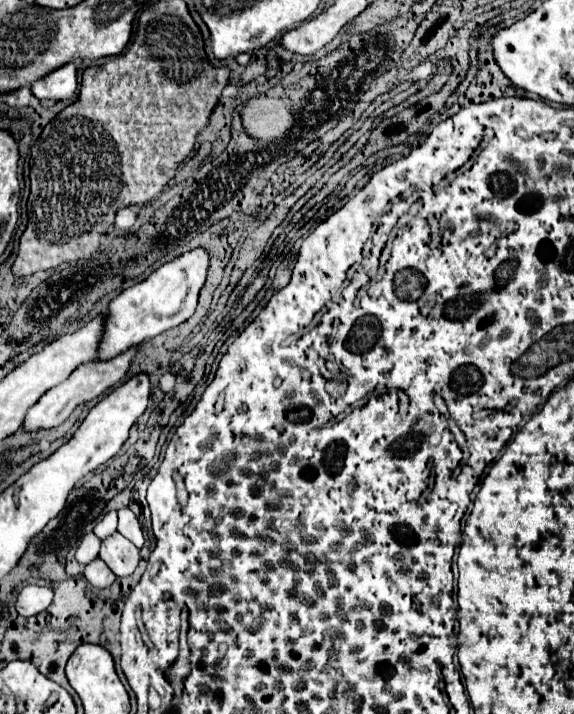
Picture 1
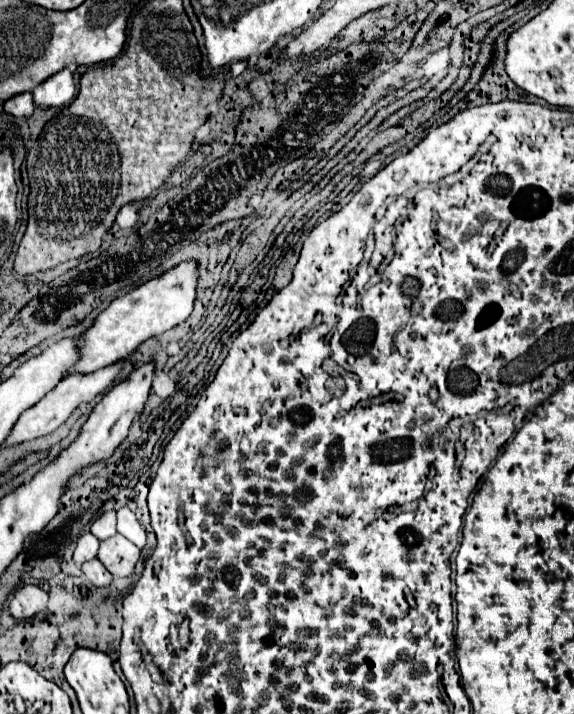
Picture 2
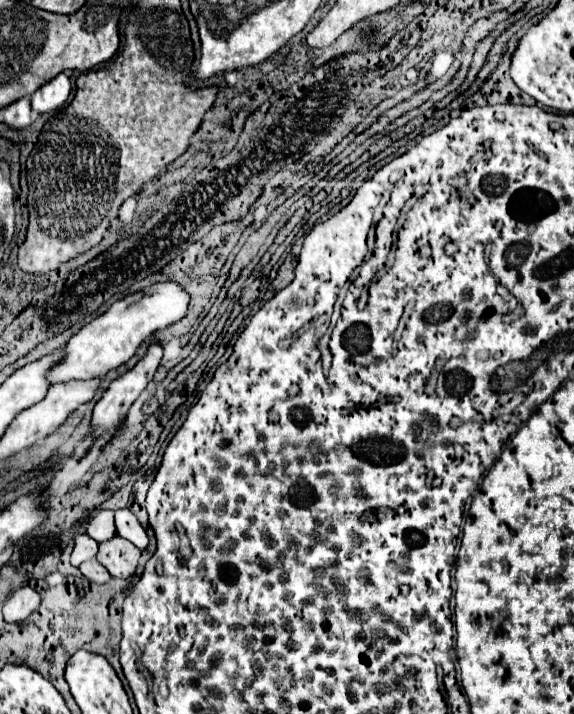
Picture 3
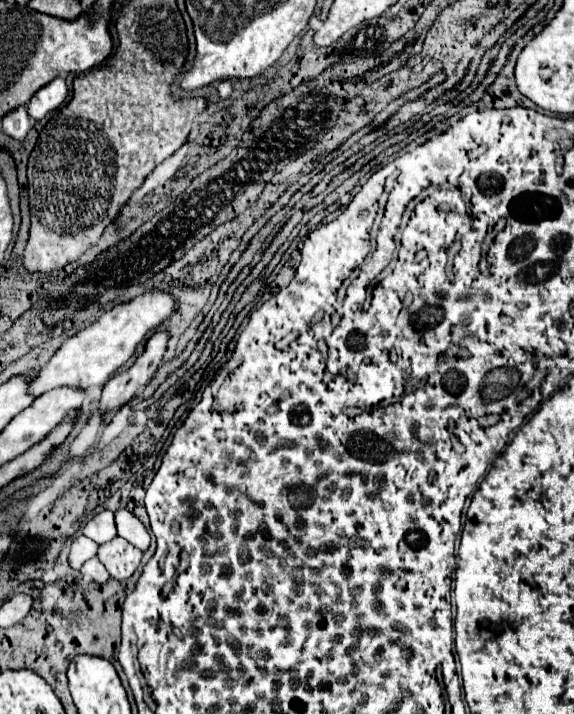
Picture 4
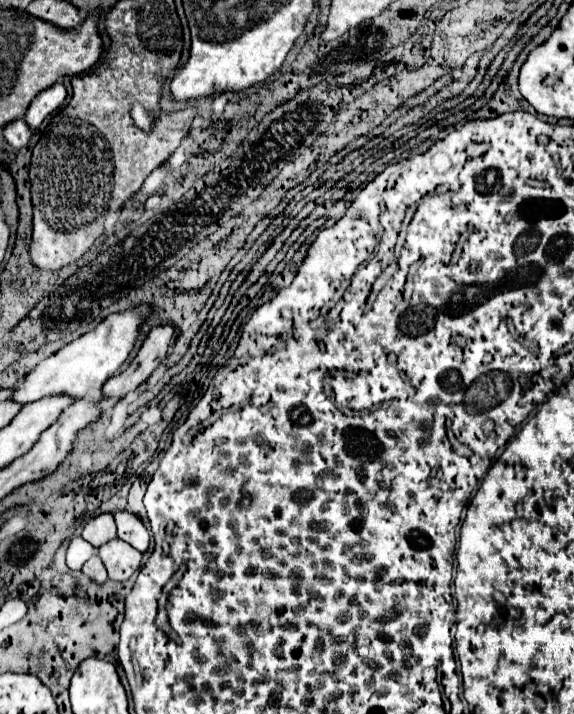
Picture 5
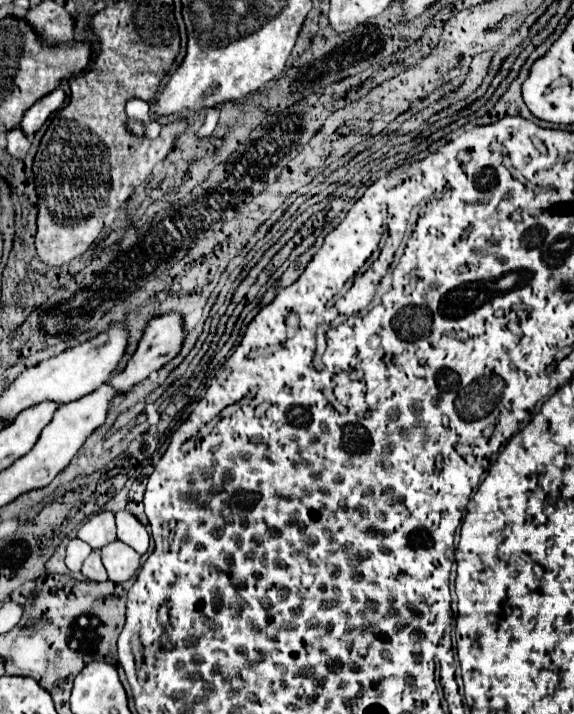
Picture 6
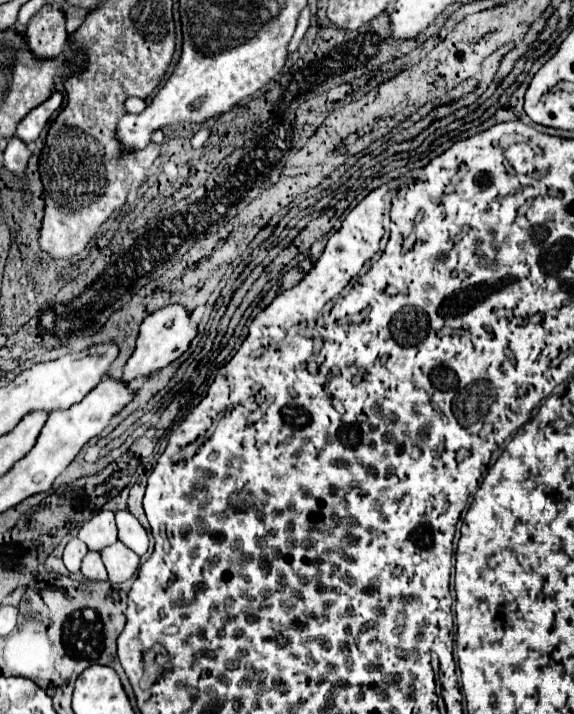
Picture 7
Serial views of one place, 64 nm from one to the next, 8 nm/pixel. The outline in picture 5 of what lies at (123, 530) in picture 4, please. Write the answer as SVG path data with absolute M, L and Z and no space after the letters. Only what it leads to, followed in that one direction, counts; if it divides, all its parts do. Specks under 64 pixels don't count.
M116 512L114 516L118 526L118 538L132 544L140 552L146 552L150 544L150 532L142 524L142 520L130 512Z

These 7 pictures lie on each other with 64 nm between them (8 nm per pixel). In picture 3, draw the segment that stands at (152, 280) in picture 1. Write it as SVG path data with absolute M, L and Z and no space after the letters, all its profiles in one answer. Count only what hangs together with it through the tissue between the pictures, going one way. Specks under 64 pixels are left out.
M174 280L156 282L140 292L116 300L104 314L94 318L76 336L68 340L64 362L48 374L50 382L56 384L72 378L88 380L88 378L108 374L110 370L128 362L148 336L182 320L188 312L188 304L190 304L190 294L182 284Z

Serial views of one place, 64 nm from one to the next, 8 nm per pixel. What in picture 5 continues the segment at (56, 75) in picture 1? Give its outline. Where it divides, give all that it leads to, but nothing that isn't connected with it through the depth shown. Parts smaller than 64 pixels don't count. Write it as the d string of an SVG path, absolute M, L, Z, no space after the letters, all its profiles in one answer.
M56 82L46 92L40 92L40 96L36 96L32 100L32 104L28 106L28 110L26 110L26 122L28 122L28 126L32 130L38 128L42 124L42 120L50 112L54 112L56 108L62 106L64 98L66 98L66 88L64 88L62 82Z

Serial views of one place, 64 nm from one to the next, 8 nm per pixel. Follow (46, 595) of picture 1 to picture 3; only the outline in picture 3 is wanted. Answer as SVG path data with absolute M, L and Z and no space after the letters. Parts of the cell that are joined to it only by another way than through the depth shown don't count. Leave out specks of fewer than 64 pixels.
M22 586L18 588L2 606L2 612L4 612L4 620L14 624L14 622L22 622L26 620L34 610L40 608L40 602L42 602L42 596L36 588L30 588L30 586Z

